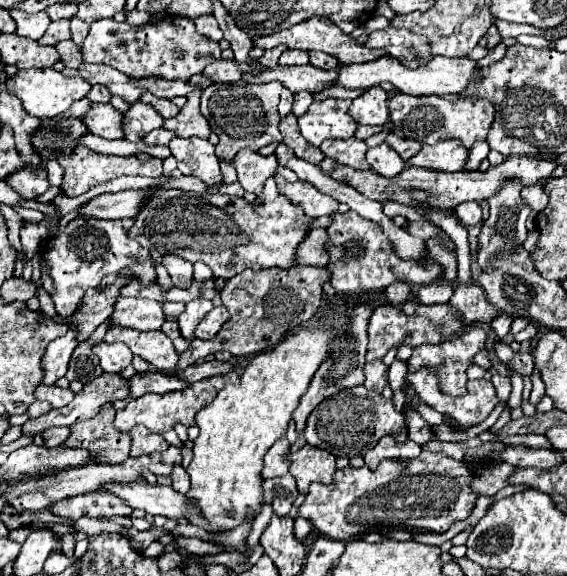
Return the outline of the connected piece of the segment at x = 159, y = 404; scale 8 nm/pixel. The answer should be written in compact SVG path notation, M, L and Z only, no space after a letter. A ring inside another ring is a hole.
M233 370L231 374L221 374L221 376L215 376L215 378L203 378L203 380L195 382L195 384L189 384L183 390L175 390L175 392L167 392L167 394L145 394L141 398L129 400L129 404L123 410L117 410L115 420L113 420L113 426L119 432L129 432L133 426L143 424L151 432L157 432L157 434L163 434L163 432L173 430L175 424L183 424L183 426L189 428L189 426L195 424L197 412L203 406L207 406L209 402L213 402L213 398L217 396L217 392L225 384L239 384L239 374Z

